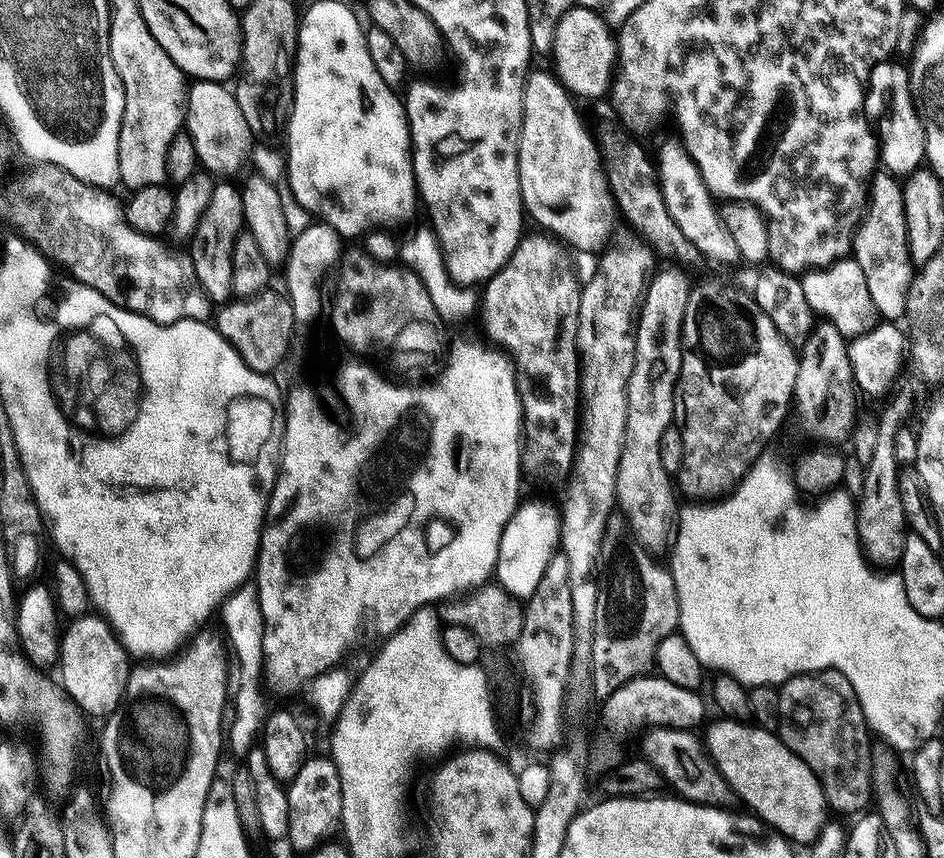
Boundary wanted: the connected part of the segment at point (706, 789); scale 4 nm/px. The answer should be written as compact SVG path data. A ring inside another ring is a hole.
M650 728L643 733L643 759L650 761L659 770L661 777L677 788L683 799L694 804L715 805L719 796L729 795L728 783L716 769L716 763L708 755L705 745L696 737L697 733L682 728Z

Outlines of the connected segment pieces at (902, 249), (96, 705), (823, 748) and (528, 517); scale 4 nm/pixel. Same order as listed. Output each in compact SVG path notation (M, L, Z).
M880 170L870 181L870 199L852 242L852 252L866 274L866 286L877 313L885 321L896 322L904 316L914 265L908 252L907 222L904 217L903 187L891 171Z
M85 614L77 616L71 621L69 628L63 629L60 638L60 668L59 683L63 685L64 691L77 705L85 717L111 717L124 703L124 692L128 688L128 674L130 671L129 653L124 651L124 645L120 637L112 631L112 625L107 620L96 614Z
M825 670L823 672L805 672L798 676L791 676L778 688L780 694L780 726L778 735L786 747L818 778L828 800L828 807L833 813L852 812L860 814L873 803L872 794L872 754L873 745L868 745L870 729L868 720L862 714L862 706L858 702L858 694L854 694L854 686L842 673Z
M523 501L500 536L499 557L496 560L495 579L501 588L519 600L527 600L536 590L544 570L557 553L560 543L561 513L548 502Z

